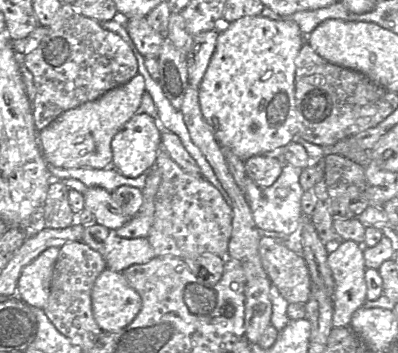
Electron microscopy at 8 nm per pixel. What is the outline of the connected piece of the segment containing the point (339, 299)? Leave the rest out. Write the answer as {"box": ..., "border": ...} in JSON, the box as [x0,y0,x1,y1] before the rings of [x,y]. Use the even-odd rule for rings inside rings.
{"box":[327,240,366,327],"border":[[[341,240],[328,249],[327,265],[335,282],[332,324],[347,327],[353,313],[366,301],[364,245]]]}

